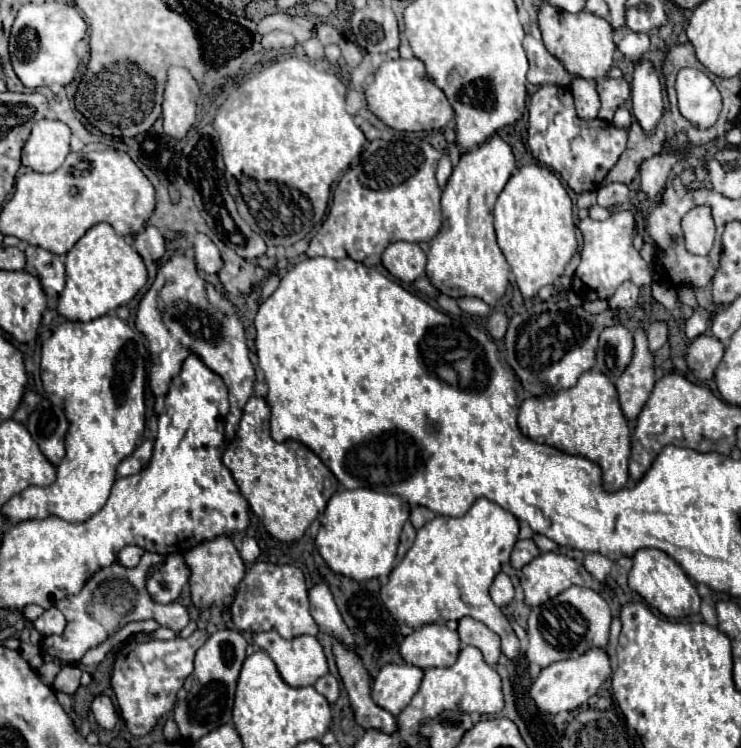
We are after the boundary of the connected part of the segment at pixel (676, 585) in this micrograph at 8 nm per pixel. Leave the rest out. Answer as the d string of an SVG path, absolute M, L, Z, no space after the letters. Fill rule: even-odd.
M640 549L636 551L632 561L634 561L634 567L628 575L628 585L632 591L642 595L650 607L658 609L662 615L672 619L688 617L700 611L700 595L696 587L670 555L666 555L660 549Z

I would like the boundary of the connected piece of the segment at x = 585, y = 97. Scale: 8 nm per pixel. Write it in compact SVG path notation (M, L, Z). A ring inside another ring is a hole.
M576 77L570 85L570 91L576 101L576 111L580 119L596 119L600 109L600 97L596 93L596 85L592 81Z

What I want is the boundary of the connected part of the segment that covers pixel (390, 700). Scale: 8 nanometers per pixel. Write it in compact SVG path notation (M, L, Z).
M386 665L374 679L372 699L378 707L390 711L394 717L412 701L420 687L424 671L416 665Z

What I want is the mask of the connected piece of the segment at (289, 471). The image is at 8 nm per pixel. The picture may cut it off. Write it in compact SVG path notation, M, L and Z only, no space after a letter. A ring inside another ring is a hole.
M250 397L244 415L240 421L240 427L236 431L236 437L230 441L228 449L222 455L222 463L232 471L244 499L248 501L252 513L262 519L266 531L278 539L278 541L294 541L304 535L304 531L310 527L310 523L324 511L328 499L340 489L340 483L330 473L326 465L302 443L298 441L284 441L276 443L270 437L270 407L264 397Z

